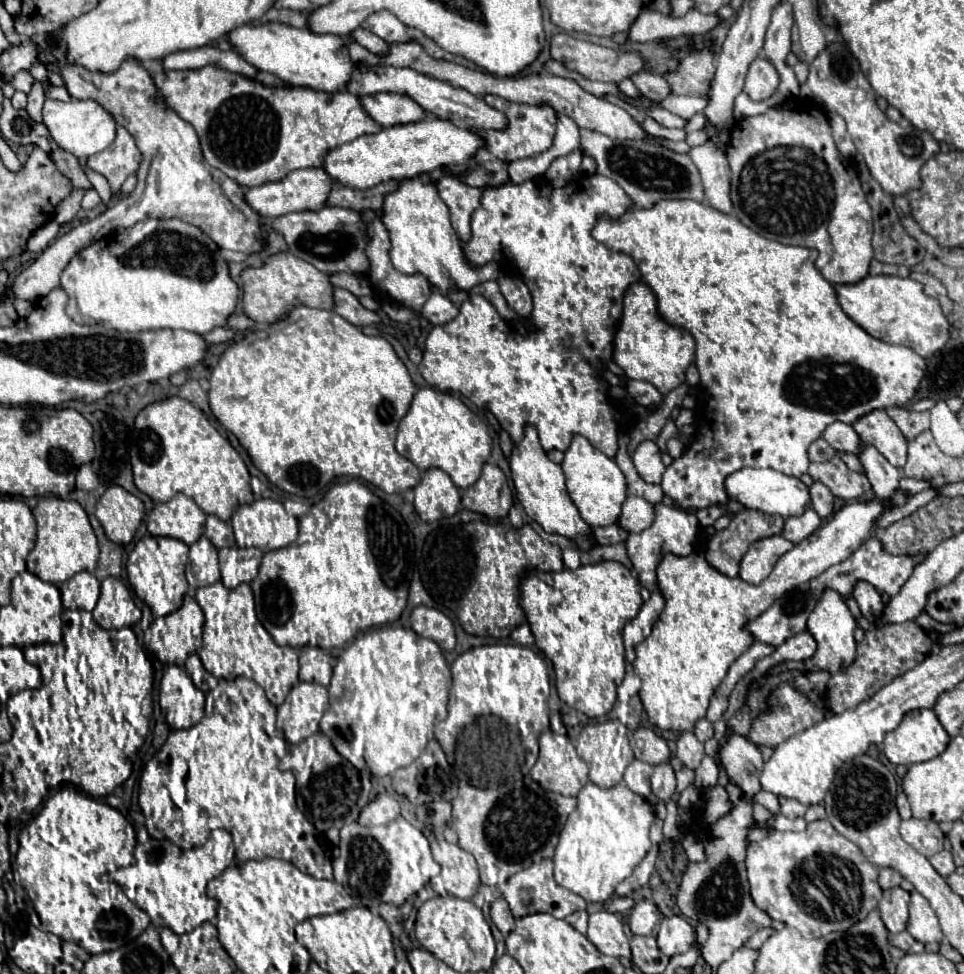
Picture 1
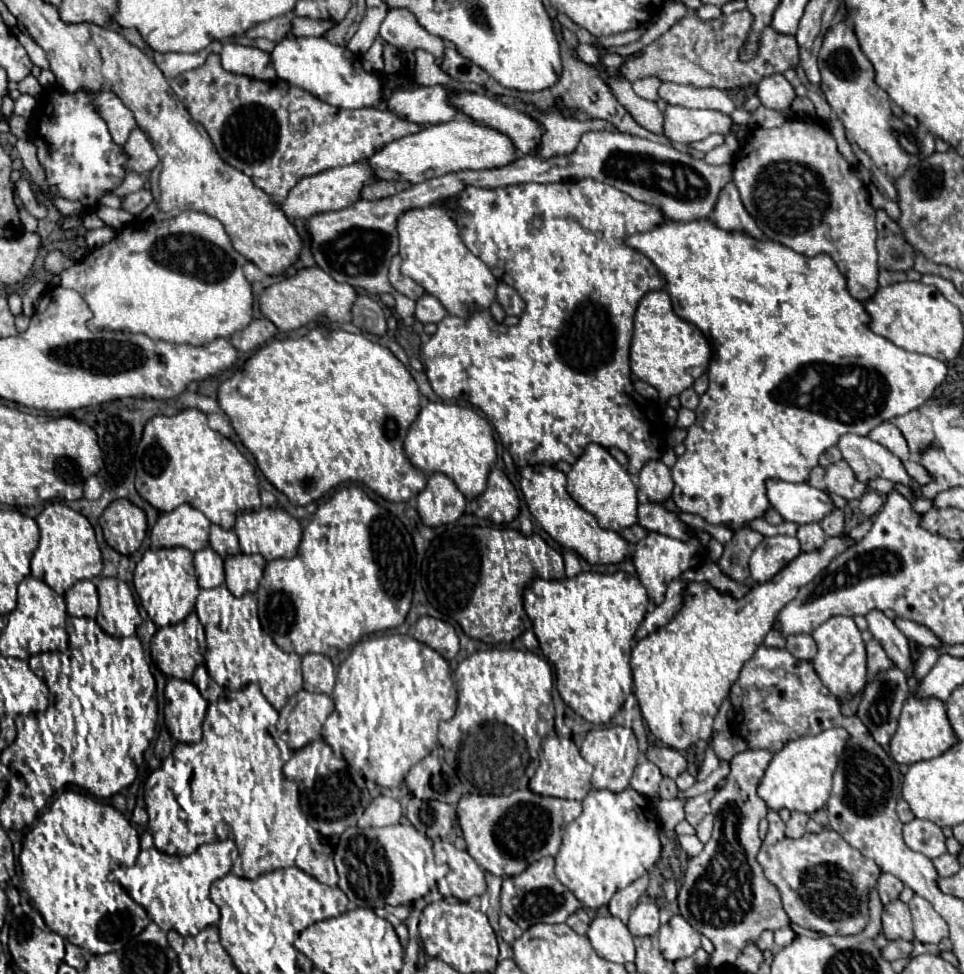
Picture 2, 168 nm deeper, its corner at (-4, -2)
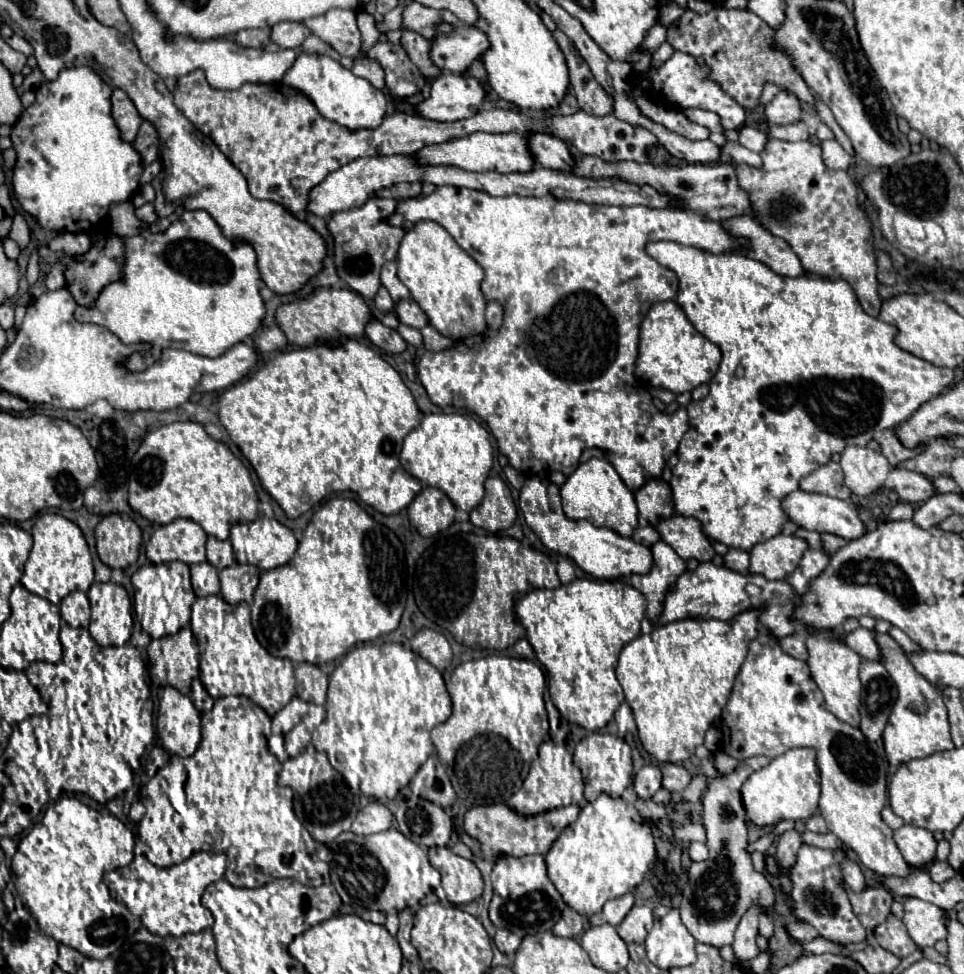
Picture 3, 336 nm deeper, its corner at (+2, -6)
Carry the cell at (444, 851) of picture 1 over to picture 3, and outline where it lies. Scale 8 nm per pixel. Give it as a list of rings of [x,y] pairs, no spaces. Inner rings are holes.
[[[430,848],[428,858],[442,874],[442,888],[452,904],[468,904],[482,896],[482,876],[472,860],[456,856],[450,848]]]

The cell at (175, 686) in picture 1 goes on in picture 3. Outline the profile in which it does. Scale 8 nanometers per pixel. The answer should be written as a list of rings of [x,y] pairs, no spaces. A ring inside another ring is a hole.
[[[172,686],[160,698],[156,732],[164,750],[176,756],[192,756],[200,744],[200,712]]]

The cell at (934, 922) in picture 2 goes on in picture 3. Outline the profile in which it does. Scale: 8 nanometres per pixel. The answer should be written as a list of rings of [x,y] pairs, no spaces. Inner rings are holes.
[[[920,898],[904,900],[902,922],[906,924],[910,938],[916,942],[918,948],[934,946],[938,940],[946,938],[946,926],[942,916],[944,910],[930,902],[924,902]]]

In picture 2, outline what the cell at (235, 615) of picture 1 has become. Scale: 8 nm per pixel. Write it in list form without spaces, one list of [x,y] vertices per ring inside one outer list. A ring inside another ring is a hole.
[[[226,586],[210,588],[210,590],[200,590],[198,600],[196,600],[196,614],[200,618],[200,624],[204,626],[206,632],[206,670],[218,682],[220,686],[228,690],[242,690],[246,684],[256,682],[266,696],[266,700],[280,710],[290,696],[294,696],[298,690],[302,690],[301,657],[298,654],[286,654],[282,652],[274,640],[260,628],[260,620],[256,614],[256,598],[254,594],[244,594],[240,598],[232,596]]]

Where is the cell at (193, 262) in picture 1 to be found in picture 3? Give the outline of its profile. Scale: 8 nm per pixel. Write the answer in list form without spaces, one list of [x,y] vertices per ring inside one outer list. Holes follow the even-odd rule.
[[[194,210],[194,212],[184,212],[178,216],[178,220],[174,220],[168,230],[164,232],[150,232],[148,228],[144,228],[142,232],[138,232],[136,236],[124,236],[122,238],[122,244],[124,244],[124,264],[122,264],[122,278],[110,282],[108,286],[102,288],[102,292],[98,294],[96,302],[92,306],[78,306],[76,308],[76,320],[78,322],[92,322],[92,324],[98,324],[98,326],[104,326],[108,328],[112,334],[116,334],[124,344],[134,344],[134,342],[146,342],[154,348],[182,348],[182,350],[188,350],[192,354],[198,354],[198,356],[208,356],[208,358],[216,358],[220,356],[224,350],[228,350],[230,346],[246,340],[250,334],[254,334],[266,314],[264,310],[264,302],[260,298],[260,274],[258,274],[258,268],[256,268],[256,254],[252,250],[250,244],[240,244],[240,246],[234,246],[218,228],[218,224],[212,220],[212,216],[204,210]]]

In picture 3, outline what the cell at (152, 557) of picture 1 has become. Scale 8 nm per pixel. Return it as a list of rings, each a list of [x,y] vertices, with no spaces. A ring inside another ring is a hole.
[[[164,562],[164,564],[144,564],[132,576],[134,590],[134,612],[152,638],[162,638],[176,634],[190,622],[190,606],[196,600],[190,586],[190,568],[186,562]]]

